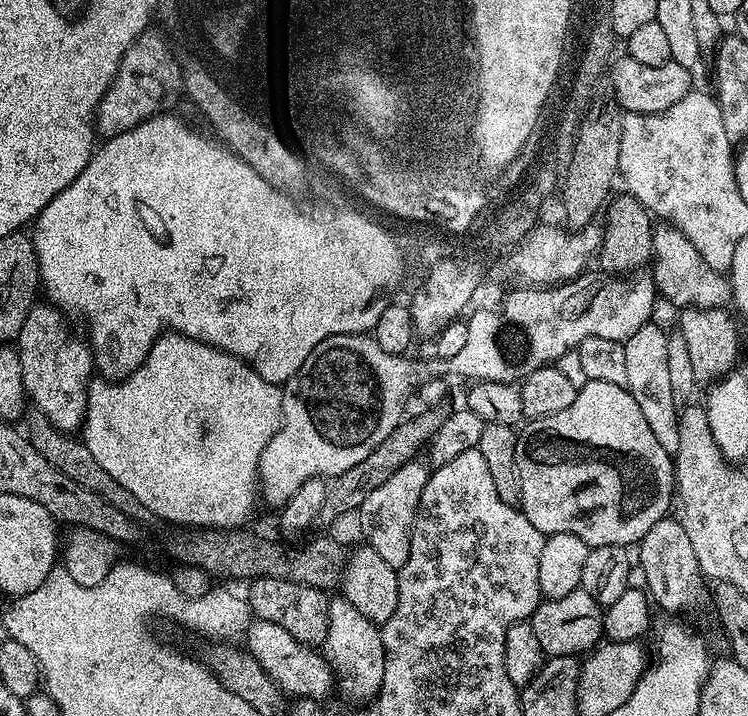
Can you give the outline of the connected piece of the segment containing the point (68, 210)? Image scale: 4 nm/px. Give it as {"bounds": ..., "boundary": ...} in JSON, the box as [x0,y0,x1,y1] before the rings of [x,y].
{"bounds":[34,114,404,385],"boundary":[[[157,114],[146,122],[134,126],[117,136],[109,136],[93,151],[90,162],[47,206],[40,211],[34,221],[34,243],[40,267],[40,282],[43,291],[48,291],[47,299],[55,304],[65,317],[85,316],[88,319],[86,339],[98,354],[98,368],[105,377],[123,378],[140,366],[150,354],[162,327],[201,340],[215,348],[229,352],[244,360],[266,382],[283,385],[310,358],[310,354],[331,336],[355,336],[368,334],[375,329],[382,310],[390,303],[392,291],[404,280],[404,256],[396,237],[384,236],[374,231],[372,224],[360,220],[360,216],[344,216],[344,212],[316,212],[316,216],[300,216],[284,196],[276,196],[260,176],[252,176],[240,160],[232,160],[228,152],[212,147],[205,133],[195,132],[188,124],[183,124],[176,116]]]}

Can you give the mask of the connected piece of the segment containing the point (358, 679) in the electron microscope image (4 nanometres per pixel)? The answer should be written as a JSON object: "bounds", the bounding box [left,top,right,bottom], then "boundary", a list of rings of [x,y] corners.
{"bounds":[322,594,384,700],"boundary":[[[342,594],[329,599],[330,630],[322,645],[322,655],[332,666],[338,681],[338,692],[348,700],[368,700],[377,695],[384,681],[384,647],[382,646],[381,625],[375,624],[354,602]]]}

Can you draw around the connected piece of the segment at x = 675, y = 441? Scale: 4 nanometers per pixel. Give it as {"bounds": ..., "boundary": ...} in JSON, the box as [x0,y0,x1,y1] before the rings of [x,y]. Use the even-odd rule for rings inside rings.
{"bounds":[623,322,679,454],"boundary":[[[649,322],[637,330],[629,340],[623,341],[626,350],[626,382],[628,393],[638,402],[638,410],[646,417],[650,431],[662,450],[675,454],[679,450],[679,420],[678,402],[674,393],[670,391],[670,373],[668,359],[666,359],[666,346],[668,345],[668,332],[660,329],[656,322]]]}

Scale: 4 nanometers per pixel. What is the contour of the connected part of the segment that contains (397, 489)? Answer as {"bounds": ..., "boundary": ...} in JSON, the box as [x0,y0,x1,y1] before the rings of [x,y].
{"bounds":[358,459,429,570],"boundary":[[[412,459],[398,470],[394,470],[394,474],[390,474],[390,478],[386,478],[386,482],[378,486],[378,490],[366,494],[366,502],[362,502],[358,509],[360,528],[368,539],[365,540],[367,547],[373,548],[391,568],[399,570],[406,558],[410,558],[412,527],[429,475],[429,465],[423,459]]]}

